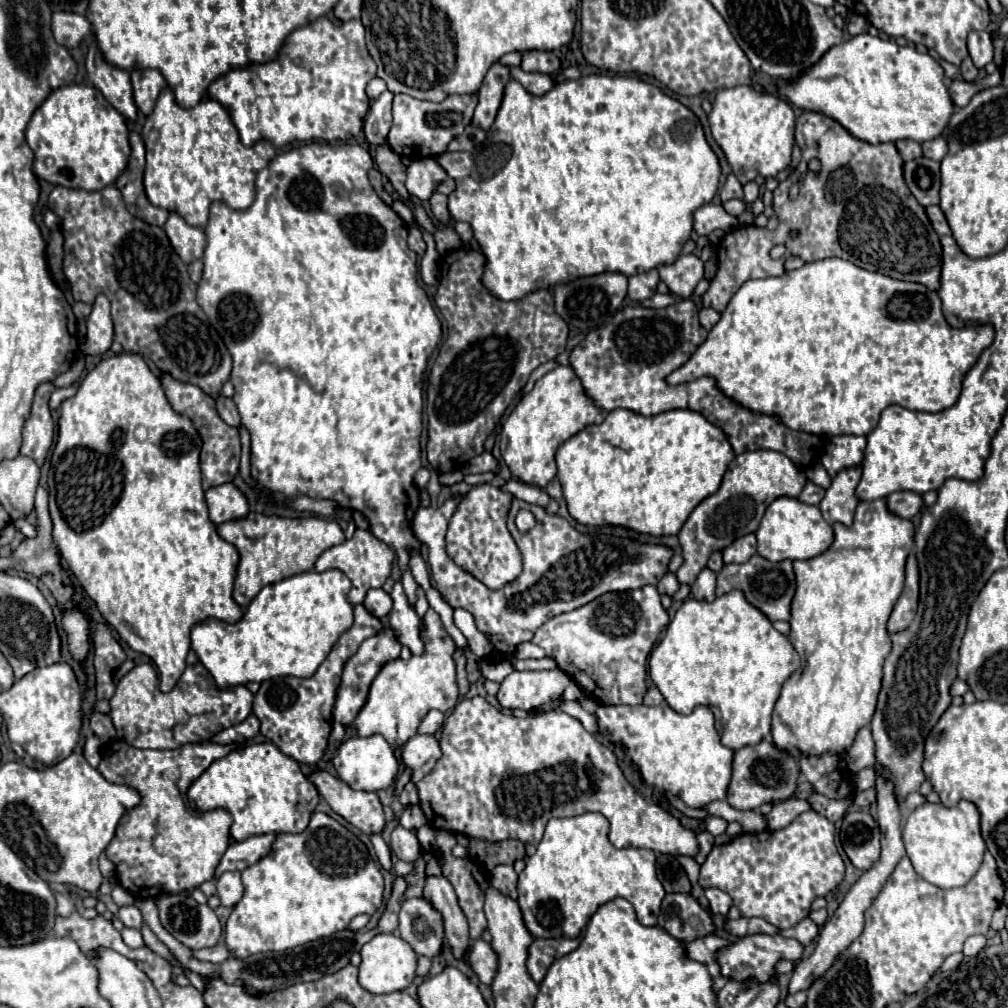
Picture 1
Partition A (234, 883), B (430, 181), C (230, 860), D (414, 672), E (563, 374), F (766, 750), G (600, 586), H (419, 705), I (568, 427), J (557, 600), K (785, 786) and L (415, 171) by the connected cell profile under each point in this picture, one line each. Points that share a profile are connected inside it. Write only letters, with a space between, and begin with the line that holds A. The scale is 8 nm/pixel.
A
B L
C
D H
E I
F K
G J

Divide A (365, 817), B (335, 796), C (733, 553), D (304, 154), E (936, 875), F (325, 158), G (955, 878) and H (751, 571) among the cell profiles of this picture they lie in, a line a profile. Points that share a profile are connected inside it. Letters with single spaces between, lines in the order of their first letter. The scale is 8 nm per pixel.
A B
C
D F
E G
H

